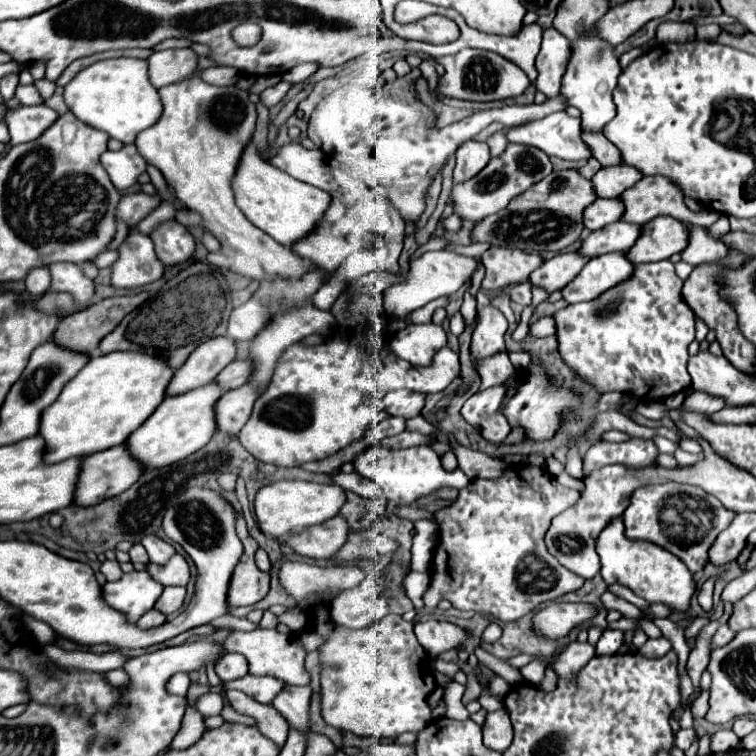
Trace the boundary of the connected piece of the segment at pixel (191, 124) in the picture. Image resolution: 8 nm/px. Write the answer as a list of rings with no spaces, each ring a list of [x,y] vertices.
[[[196,71],[186,81],[166,85],[158,89],[158,93],[164,105],[162,117],[136,137],[136,147],[148,163],[162,171],[182,205],[198,211],[206,229],[222,243],[220,253],[206,257],[208,263],[256,281],[270,277],[300,277],[306,273],[310,267],[306,261],[252,225],[234,203],[230,181],[242,149],[252,139],[258,117],[256,105],[248,99],[248,91],[208,85],[200,81],[200,71]]]

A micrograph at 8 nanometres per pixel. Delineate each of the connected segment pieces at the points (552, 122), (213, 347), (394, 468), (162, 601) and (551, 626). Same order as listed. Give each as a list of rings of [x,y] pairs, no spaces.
[[[566,111],[552,113],[518,129],[510,129],[508,141],[534,145],[550,157],[554,155],[566,161],[588,161],[592,157],[592,149],[582,139],[580,119],[570,117]]]
[[[214,337],[198,345],[198,349],[194,349],[194,353],[190,353],[186,359],[186,365],[174,371],[166,389],[166,397],[176,397],[212,383],[214,377],[234,359],[234,355],[236,347],[230,337]]]
[[[428,445],[408,447],[408,449],[398,449],[398,451],[388,451],[384,447],[368,447],[364,453],[360,453],[354,459],[354,469],[362,477],[380,485],[380,489],[384,491],[388,501],[394,501],[400,505],[406,505],[406,503],[410,505],[410,503],[418,501],[420,497],[432,495],[434,491],[438,491],[442,487],[464,489],[470,483],[470,479],[464,475],[464,471],[460,467],[454,471],[446,471],[440,463],[440,457]]]
[[[166,587],[156,603],[156,609],[170,615],[182,607],[184,599],[186,599],[186,587]]]
[[[552,603],[532,617],[532,629],[544,639],[562,639],[574,627],[590,623],[600,609],[594,603]]]

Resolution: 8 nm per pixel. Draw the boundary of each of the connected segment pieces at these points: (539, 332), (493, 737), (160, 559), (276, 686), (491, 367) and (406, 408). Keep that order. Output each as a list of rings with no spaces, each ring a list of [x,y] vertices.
[[[540,317],[538,321],[534,321],[530,325],[530,335],[532,337],[548,337],[548,335],[554,335],[556,329],[554,329],[554,319],[552,317]]]
[[[502,707],[498,711],[492,711],[486,715],[486,721],[482,725],[484,743],[490,749],[503,753],[512,743],[512,723],[508,717],[508,711]]]
[[[156,535],[142,537],[140,543],[146,547],[146,551],[148,551],[148,555],[150,555],[150,563],[164,565],[164,563],[174,555],[174,547],[172,547],[168,541],[164,541],[164,539],[156,537]]]
[[[246,675],[242,679],[234,679],[224,683],[224,689],[238,689],[244,691],[246,695],[250,695],[252,699],[260,701],[260,703],[272,703],[272,699],[276,697],[276,693],[284,687],[284,681],[274,679],[274,677],[254,677],[254,675]]]
[[[498,351],[492,357],[476,359],[476,369],[478,369],[480,377],[482,377],[480,389],[488,389],[492,385],[502,385],[514,371],[506,351]]]
[[[400,389],[400,391],[388,393],[384,397],[384,403],[386,403],[386,411],[392,417],[412,419],[412,417],[418,417],[422,413],[424,403],[426,403],[426,395],[410,391],[410,389]]]

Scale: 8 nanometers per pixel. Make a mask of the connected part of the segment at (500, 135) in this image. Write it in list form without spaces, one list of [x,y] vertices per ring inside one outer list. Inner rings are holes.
[[[506,127],[500,129],[500,131],[496,131],[496,133],[488,139],[488,147],[490,147],[490,151],[492,151],[494,157],[504,151],[504,145],[508,145],[508,141],[506,141]]]

